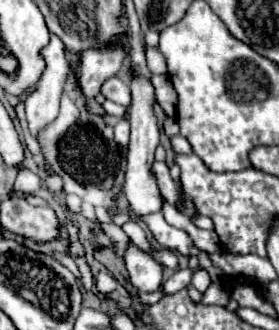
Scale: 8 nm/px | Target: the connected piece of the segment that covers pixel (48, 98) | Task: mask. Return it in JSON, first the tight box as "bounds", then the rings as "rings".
{"bounds":[24,34,70,140],"rings":[[[52,34],[50,44],[42,50],[42,56],[46,60],[46,70],[40,82],[36,84],[34,92],[30,92],[24,100],[28,130],[36,140],[40,132],[58,116],[62,86],[64,86],[66,74],[70,72],[70,64],[64,58],[64,44],[60,42],[58,36]]]}

